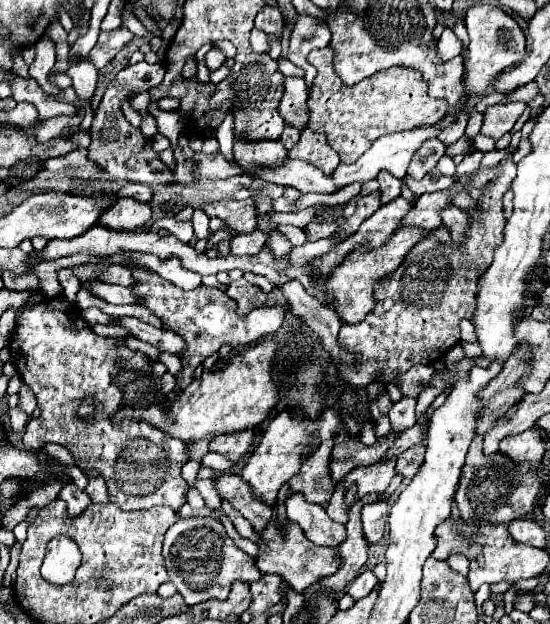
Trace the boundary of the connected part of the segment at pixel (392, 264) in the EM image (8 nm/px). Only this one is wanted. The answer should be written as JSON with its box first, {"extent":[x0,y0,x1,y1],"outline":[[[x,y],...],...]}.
{"extent":[326,225,450,323],"outline":[[[446,225],[434,231],[418,227],[402,227],[386,245],[372,251],[356,251],[356,255],[352,255],[348,263],[340,263],[340,267],[332,271],[332,281],[326,283],[326,293],[332,309],[340,315],[344,323],[358,323],[364,319],[364,315],[368,315],[368,311],[372,311],[372,307],[376,305],[374,285],[380,283],[386,275],[392,275],[392,271],[396,271],[396,267],[400,267],[400,263],[404,261],[404,255],[408,255],[412,247],[420,243],[420,239],[424,239],[424,235],[436,235],[442,243],[450,243],[450,229]]]}

